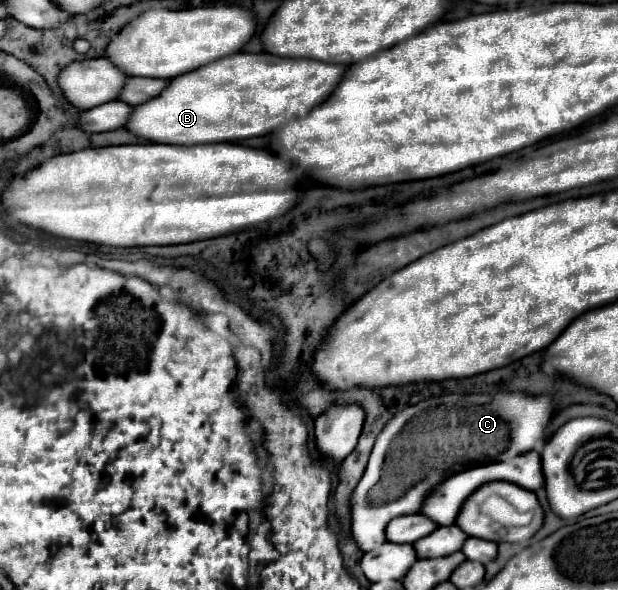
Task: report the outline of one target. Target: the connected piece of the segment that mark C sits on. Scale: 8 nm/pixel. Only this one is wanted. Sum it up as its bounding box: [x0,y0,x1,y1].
[351,393,553,551]

